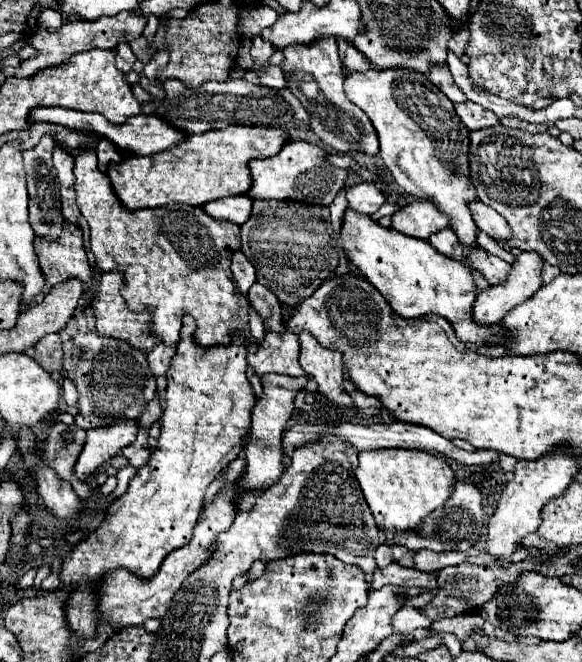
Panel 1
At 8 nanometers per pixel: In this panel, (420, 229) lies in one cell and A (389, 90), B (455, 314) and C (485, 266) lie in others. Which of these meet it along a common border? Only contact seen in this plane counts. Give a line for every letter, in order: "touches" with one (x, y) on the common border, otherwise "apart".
A: touches (435, 207)
B: touches (407, 235)
C: apart

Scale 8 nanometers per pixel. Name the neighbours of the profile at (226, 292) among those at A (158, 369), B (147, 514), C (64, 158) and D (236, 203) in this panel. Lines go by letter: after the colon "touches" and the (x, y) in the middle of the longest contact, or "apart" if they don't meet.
A: touches (167, 345)
B: touches (195, 340)
C: touches (73, 173)
D: touches (218, 219)

